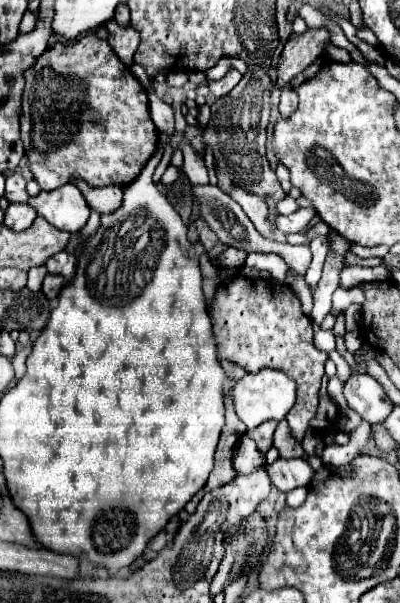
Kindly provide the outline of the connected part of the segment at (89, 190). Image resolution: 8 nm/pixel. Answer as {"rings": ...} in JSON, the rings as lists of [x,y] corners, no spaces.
{"rings":[[[74,181],[74,185],[78,185],[78,189],[82,191],[82,195],[88,201],[88,207],[100,215],[108,215],[114,213],[123,200],[123,188],[118,185],[110,185],[110,187],[88,187],[82,181]]]}

